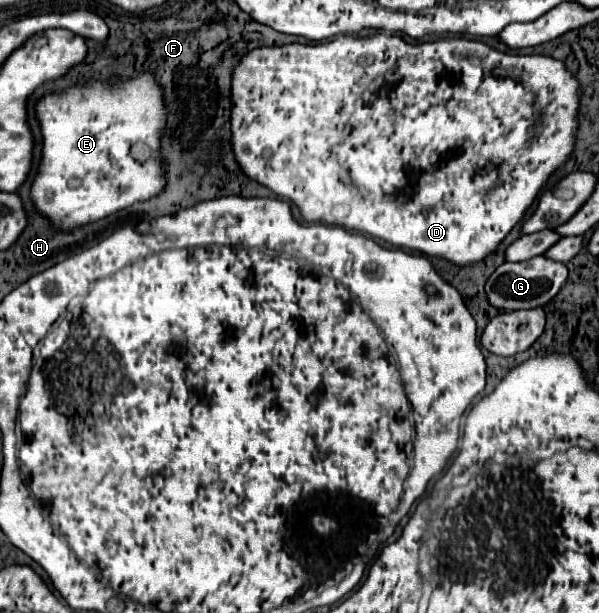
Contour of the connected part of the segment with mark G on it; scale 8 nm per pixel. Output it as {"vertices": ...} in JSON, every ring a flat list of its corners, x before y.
{"vertices":[[536,256,518,264,504,262,492,272,492,276,484,286,486,300,490,306,498,310,508,310,508,312,520,310,520,308,538,308,550,302,558,294,566,278,568,278,568,268,562,262,548,260,546,256]]}

